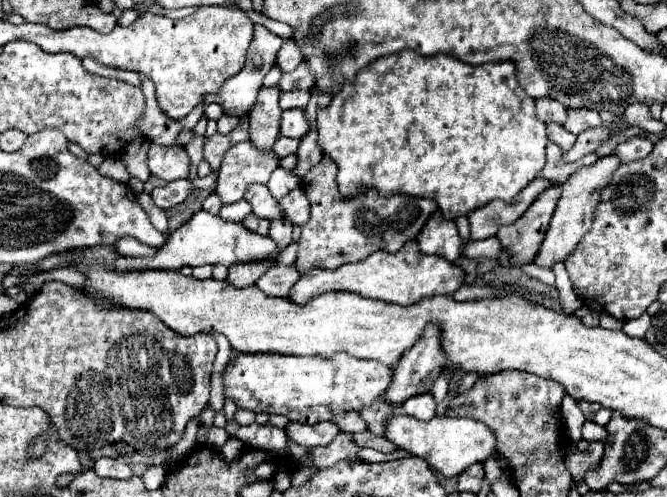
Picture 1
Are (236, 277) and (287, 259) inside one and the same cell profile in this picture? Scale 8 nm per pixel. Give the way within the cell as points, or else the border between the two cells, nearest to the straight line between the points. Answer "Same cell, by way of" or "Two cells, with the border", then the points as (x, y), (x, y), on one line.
Two cells, with the border (256, 286), (258, 279), (260, 279), (262, 275), (265, 275), (265, 272), (268, 269), (270, 269), (270, 267), (273, 267), (276, 264), (276, 258)

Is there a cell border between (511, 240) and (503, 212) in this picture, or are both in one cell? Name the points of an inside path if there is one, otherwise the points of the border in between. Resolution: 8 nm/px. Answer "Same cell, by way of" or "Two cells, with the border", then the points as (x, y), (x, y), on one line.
Two cells, with the border (496, 236), (496, 233), (503, 226), (511, 225), (518, 217), (521, 217), (526, 212), (526, 209), (530, 208), (530, 205)

